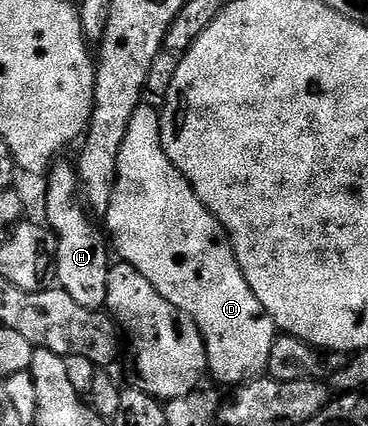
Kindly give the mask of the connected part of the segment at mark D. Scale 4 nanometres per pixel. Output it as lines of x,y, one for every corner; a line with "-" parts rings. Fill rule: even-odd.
141,105
135,110
133,121
129,121
129,133
125,133
125,145
121,145
119,179
105,216
106,230
113,236
117,255
119,250
118,258
133,265
133,269
137,269
137,273
141,273
141,277
145,277
145,281
149,281
169,305
195,322
205,345
209,375
219,383
242,385
266,372
269,349
273,349
277,334
275,322
265,313
261,301
257,301
257,293
249,289
249,281
245,281
241,265
237,265
227,230
213,213
209,213
209,209
205,209
201,197
193,193
177,165
169,161
161,141
160,112
147,106

